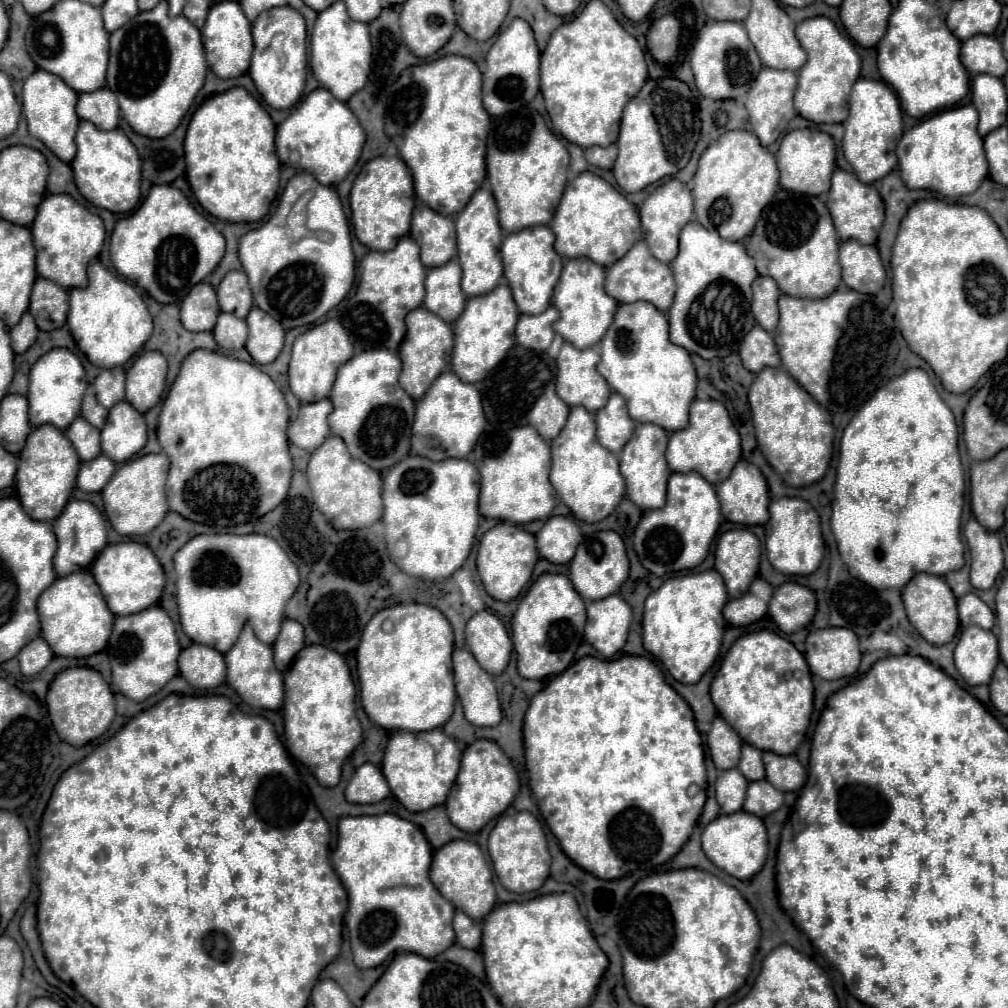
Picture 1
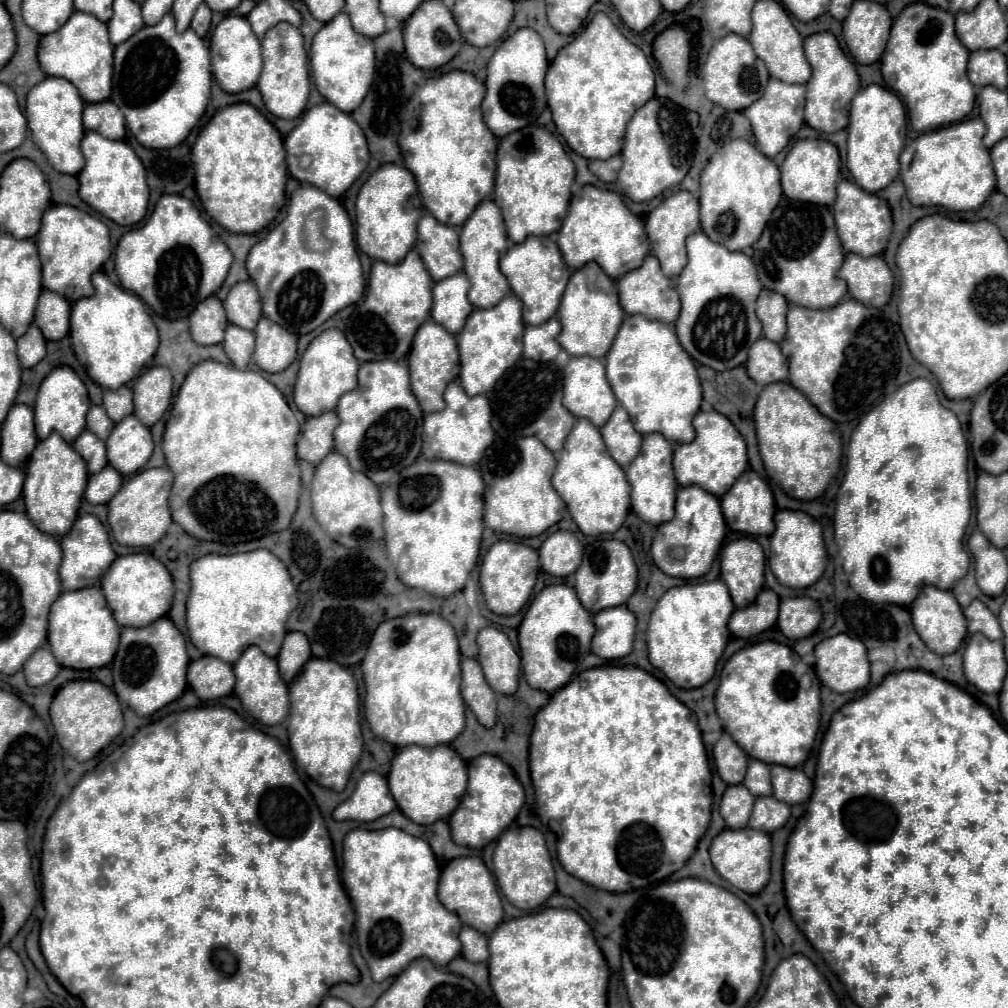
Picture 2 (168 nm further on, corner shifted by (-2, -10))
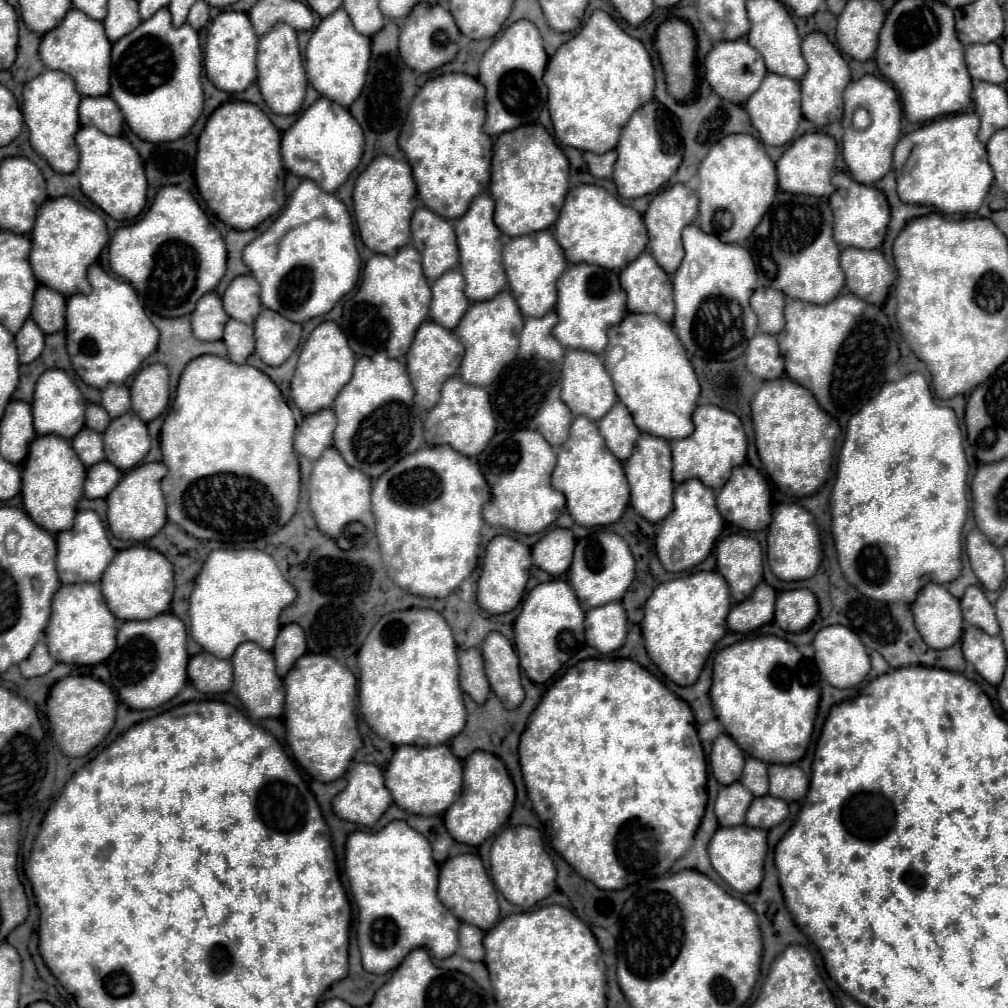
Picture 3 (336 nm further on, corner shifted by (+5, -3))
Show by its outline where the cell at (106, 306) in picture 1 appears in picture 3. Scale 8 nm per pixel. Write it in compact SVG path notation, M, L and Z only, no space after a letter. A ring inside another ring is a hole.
M97 264L89 268L89 282L93 286L91 294L67 298L64 330L67 348L77 348L67 350L77 376L85 384L103 390L107 384L125 384L125 380L139 370L143 360L157 348L159 330L147 318L129 282L109 276Z

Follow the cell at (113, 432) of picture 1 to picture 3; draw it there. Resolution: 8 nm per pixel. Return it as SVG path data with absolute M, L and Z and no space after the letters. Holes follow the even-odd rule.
M127 412L111 420L109 428L103 432L103 444L107 460L121 470L129 470L149 452L147 424L137 414Z

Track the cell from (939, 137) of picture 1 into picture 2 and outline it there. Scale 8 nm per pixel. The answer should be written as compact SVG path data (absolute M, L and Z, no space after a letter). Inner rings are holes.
M964 119L948 127L928 131L914 139L900 155L900 179L912 205L940 205L948 211L980 209L996 187L988 149L982 145L984 121Z

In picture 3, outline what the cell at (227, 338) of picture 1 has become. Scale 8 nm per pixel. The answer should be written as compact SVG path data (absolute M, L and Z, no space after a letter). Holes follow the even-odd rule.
M229 320L225 326L223 342L229 352L229 360L235 364L245 364L247 356L255 350L255 336L253 326L241 324L239 320Z

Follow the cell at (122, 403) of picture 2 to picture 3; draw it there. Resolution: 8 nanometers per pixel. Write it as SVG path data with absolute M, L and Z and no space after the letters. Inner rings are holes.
M109 384L109 388L103 390L103 400L101 406L109 412L111 418L117 418L125 412L131 410L131 398L129 398L129 388L127 386L117 386Z

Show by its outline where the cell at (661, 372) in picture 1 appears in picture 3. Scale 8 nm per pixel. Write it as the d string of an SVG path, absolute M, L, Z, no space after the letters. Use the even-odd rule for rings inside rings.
M627 314L619 326L609 330L609 346L603 358L609 366L619 402L633 412L633 420L641 432L665 440L679 440L693 432L691 414L701 388L683 344L667 322L655 314ZM611 346L619 346L623 352L617 362L611 362Z

